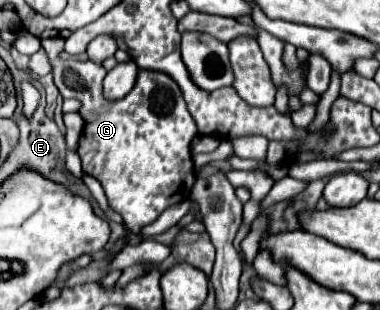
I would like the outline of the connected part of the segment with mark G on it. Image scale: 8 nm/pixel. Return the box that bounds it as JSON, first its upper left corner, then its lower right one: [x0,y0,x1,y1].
[41,37,197,235]

